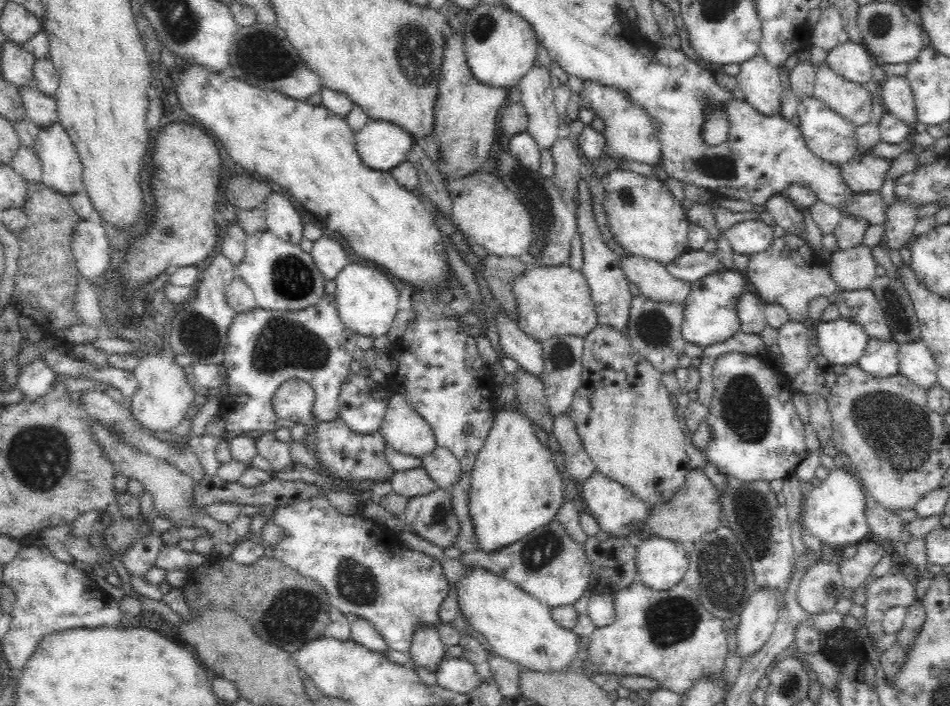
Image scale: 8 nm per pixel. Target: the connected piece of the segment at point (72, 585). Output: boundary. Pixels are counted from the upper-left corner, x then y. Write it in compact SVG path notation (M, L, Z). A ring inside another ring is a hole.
M34 544L20 548L14 560L3 568L3 583L14 592L10 624L3 640L3 656L8 670L25 670L38 644L56 632L74 628L124 628L130 622L120 603L99 587L86 571L54 559Z

